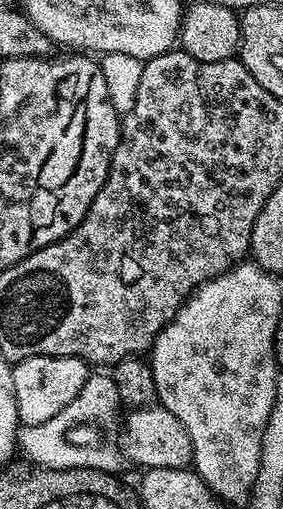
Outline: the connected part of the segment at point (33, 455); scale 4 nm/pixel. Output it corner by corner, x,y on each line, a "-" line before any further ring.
99,371
96,375
88,376
85,387
77,391
77,399
65,407
53,419
40,425
23,425
19,431
17,442
21,453
24,453
32,462
32,466
40,469
100,469
103,473
118,474
119,468
125,465
125,458
118,448
115,449
90,449
87,445
78,445
67,438
67,432
78,425
87,425
90,421
103,421
115,413
115,408
120,408
121,402
115,381
106,372

